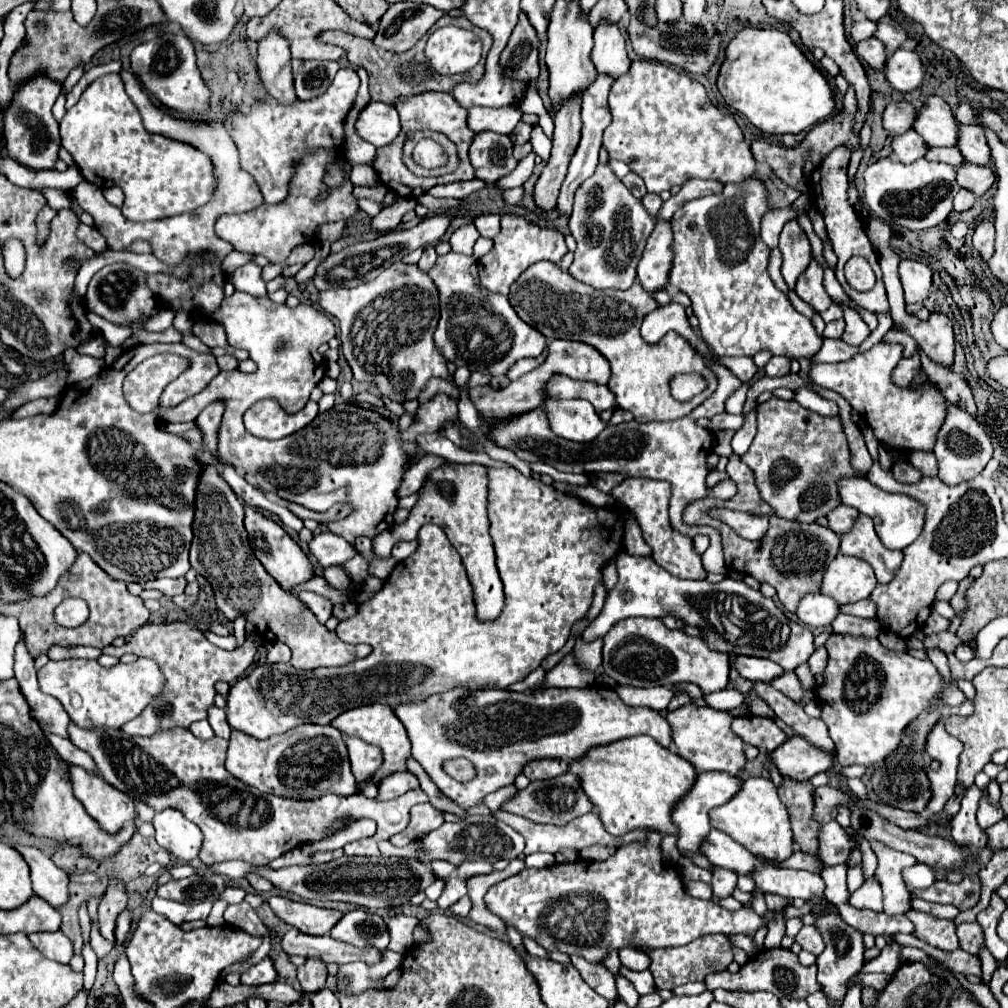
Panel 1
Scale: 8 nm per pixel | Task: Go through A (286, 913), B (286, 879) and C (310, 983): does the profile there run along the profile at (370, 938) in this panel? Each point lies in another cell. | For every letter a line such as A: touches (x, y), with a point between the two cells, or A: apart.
A: touches (335, 924)
B: touches (365, 909)
C: apart

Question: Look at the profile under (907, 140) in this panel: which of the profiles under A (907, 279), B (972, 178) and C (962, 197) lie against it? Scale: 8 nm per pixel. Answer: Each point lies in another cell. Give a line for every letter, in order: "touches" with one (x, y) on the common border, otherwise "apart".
A: apart
B: apart
C: apart

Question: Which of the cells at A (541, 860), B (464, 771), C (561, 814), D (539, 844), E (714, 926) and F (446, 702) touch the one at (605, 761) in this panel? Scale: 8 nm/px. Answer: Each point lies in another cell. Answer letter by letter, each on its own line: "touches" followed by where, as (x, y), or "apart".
A: apart
B: apart
C: touches (582, 789)
D: touches (609, 832)
E: touches (654, 829)
F: touches (620, 739)

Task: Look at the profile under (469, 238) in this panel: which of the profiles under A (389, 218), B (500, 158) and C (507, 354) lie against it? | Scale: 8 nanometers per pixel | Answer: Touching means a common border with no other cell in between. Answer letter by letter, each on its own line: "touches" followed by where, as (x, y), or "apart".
A: apart
B: apart
C: touches (461, 253)

